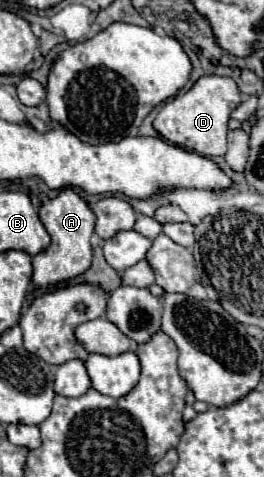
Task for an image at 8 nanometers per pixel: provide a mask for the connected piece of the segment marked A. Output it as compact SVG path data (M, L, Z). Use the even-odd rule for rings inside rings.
M64 189L58 193L58 197L50 199L48 203L40 207L38 217L42 225L46 227L52 243L44 251L32 257L32 265L34 265L32 283L36 287L52 287L52 285L58 285L58 283L64 283L82 275L90 267L90 261L92 261L90 237L94 233L94 223L96 223L96 217L92 209L88 207L88 203L80 199L72 189Z

